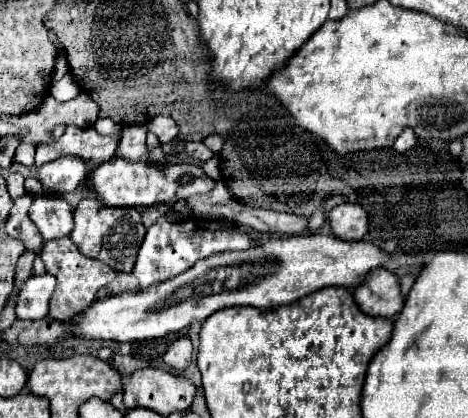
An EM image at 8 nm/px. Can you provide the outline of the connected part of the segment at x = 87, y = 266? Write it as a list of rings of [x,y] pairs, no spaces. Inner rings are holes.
[[[69,237],[45,241],[39,257],[43,259],[47,273],[51,273],[57,279],[55,291],[53,291],[51,301],[49,301],[49,315],[55,321],[65,321],[73,313],[79,313],[79,311],[87,309],[93,303],[95,293],[115,279],[115,271],[107,263],[103,263],[99,259],[83,257]]]

